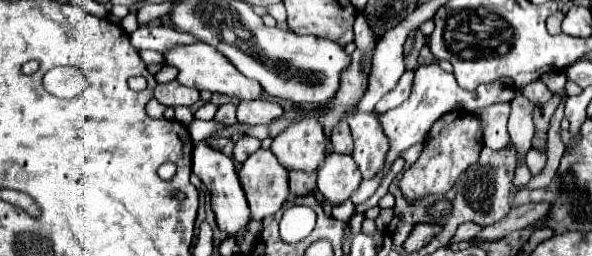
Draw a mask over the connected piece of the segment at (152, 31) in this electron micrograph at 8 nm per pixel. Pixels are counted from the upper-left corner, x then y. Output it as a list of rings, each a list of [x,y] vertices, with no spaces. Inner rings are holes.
[[[140,26],[134,34],[130,34],[130,40],[138,50],[148,48],[148,50],[156,50],[160,54],[164,54],[172,46],[184,46],[184,44],[198,42],[192,34],[184,34],[170,26],[160,26],[160,28]]]

